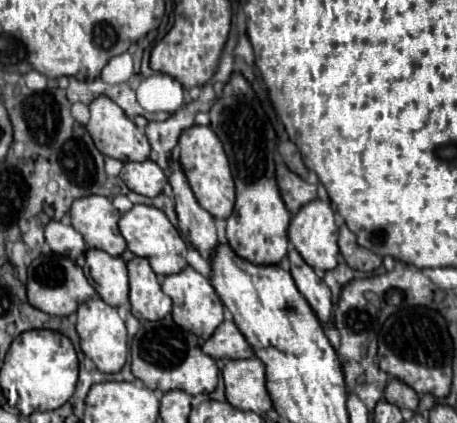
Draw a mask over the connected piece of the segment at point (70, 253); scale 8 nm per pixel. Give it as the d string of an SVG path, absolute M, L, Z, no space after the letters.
M50 220L46 226L46 242L50 244L52 252L66 256L70 260L78 260L86 252L86 242L80 232L72 226L66 226L58 220Z

